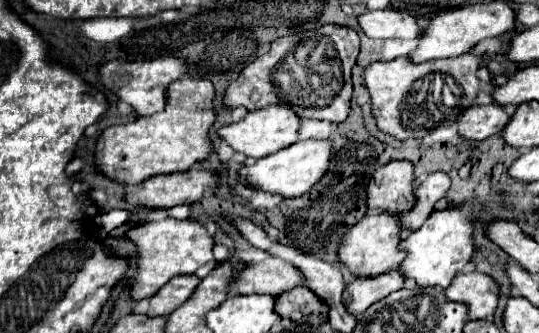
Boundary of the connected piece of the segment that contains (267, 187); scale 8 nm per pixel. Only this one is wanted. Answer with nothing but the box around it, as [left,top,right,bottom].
[239,140,333,198]

